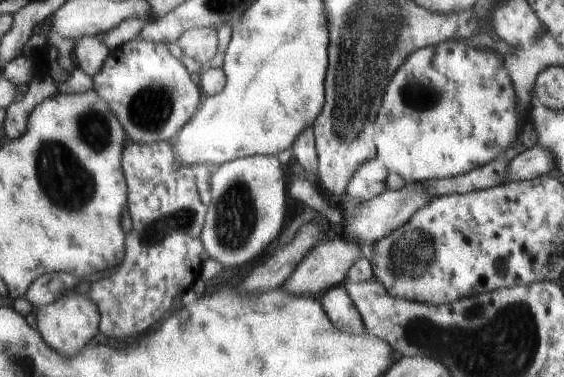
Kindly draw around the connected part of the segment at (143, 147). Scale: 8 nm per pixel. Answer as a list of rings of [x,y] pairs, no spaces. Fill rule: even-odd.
[[[129,142],[125,145],[125,180],[129,180],[129,236],[125,239],[127,255],[117,268],[91,279],[91,288],[87,296],[101,311],[101,334],[109,338],[129,338],[135,334],[143,334],[155,320],[163,318],[169,306],[176,300],[175,294],[181,294],[193,286],[193,282],[201,276],[201,226],[208,212],[210,203],[211,165],[184,167],[173,154],[172,142],[163,144],[137,144]]]

